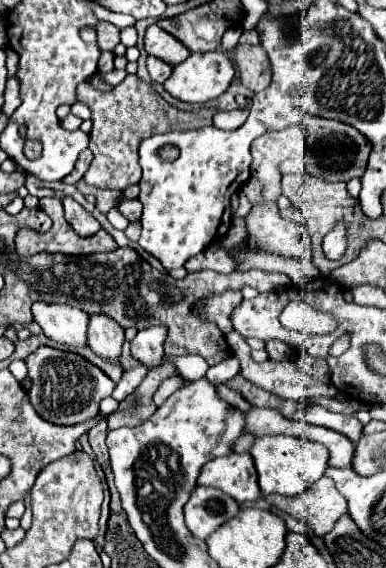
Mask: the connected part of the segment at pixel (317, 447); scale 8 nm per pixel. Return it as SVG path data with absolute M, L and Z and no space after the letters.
M263 436L257 438L251 446L249 454L255 460L255 468L259 474L259 486L261 494L281 494L281 496L297 496L305 492L309 486L313 486L327 468L327 452L325 446L317 442L307 442L293 436Z

